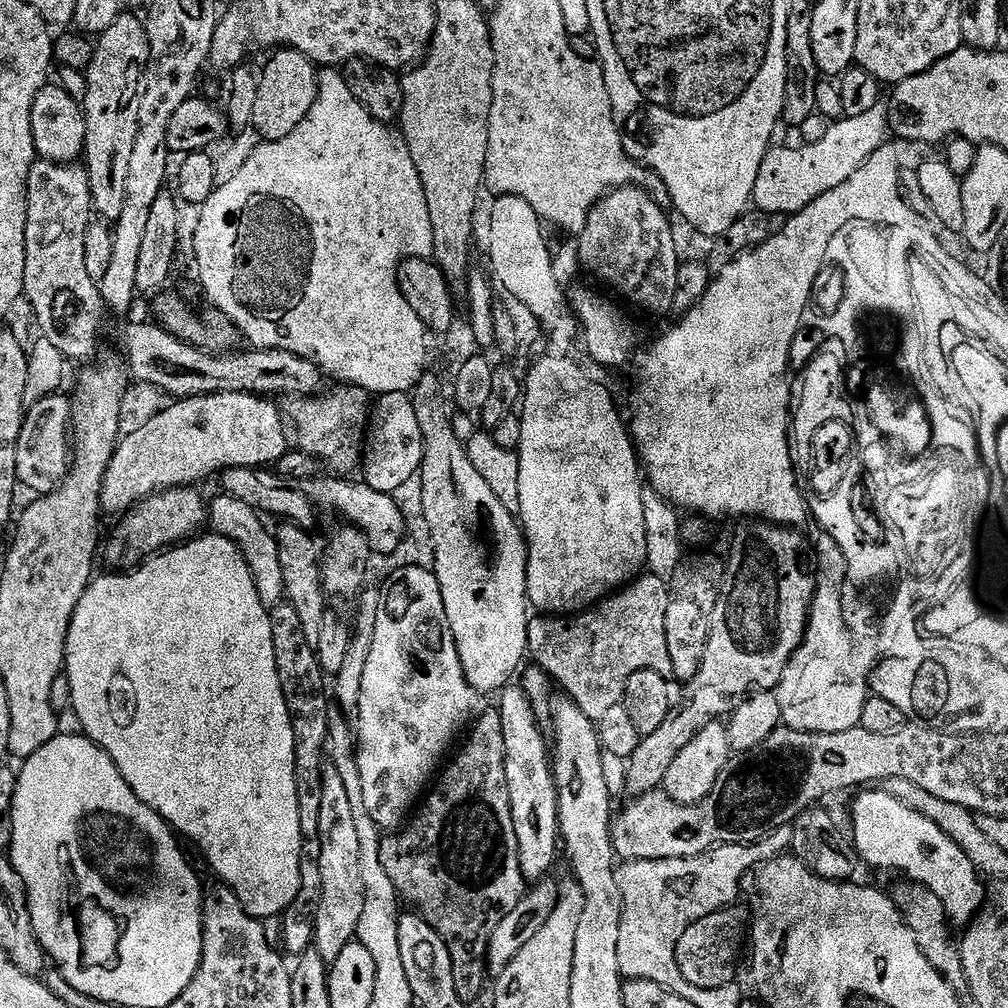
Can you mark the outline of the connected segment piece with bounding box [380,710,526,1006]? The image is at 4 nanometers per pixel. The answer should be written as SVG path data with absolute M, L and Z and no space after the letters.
M490 710L474 724L471 725L472 733L471 728L467 733L468 741L461 746L460 753L456 757L453 755L447 761L448 769L446 764L439 773L440 785L436 789L433 787L423 797L419 805L420 813L418 808L403 830L393 831L380 840L380 861L386 874L390 874L390 882L394 882L397 897L403 903L405 900L413 904L418 915L448 944L454 970L454 990L458 990L458 998L465 1006L471 1005L471 1000L478 999L484 988L488 943L494 930L498 930L498 922L502 922L502 918L506 918L506 914L518 906L526 891L507 793L502 718L496 710Z

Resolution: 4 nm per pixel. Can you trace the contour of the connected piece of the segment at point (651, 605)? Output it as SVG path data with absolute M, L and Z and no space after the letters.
M641 574L623 588L611 593L599 604L567 616L536 614L528 621L528 650L537 665L543 668L557 685L564 687L563 695L576 703L578 710L594 722L602 718L613 706L618 706L626 694L626 682L638 670L654 670L666 677L672 676L670 646L666 646L666 606L668 584L662 578Z

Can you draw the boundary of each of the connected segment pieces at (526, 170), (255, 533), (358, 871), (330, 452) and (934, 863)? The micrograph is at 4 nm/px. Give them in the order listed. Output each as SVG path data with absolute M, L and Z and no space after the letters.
M544 56L544 60L496 60L490 106L490 150L486 150L486 170L484 171L487 191L492 191L492 194L496 196L522 198L522 202L530 202L530 206L545 225L553 224L564 232L578 234L586 226L586 218L590 210L603 196L607 196L616 188L647 185L646 182L650 179L649 173L632 160L630 154L624 149L620 133L620 127L616 125L616 119L612 113L610 90L606 90L606 78L595 59L587 60L579 57L577 60L560 60L560 56L556 56L556 60L552 60L552 56Z
M219 494L213 500L210 500L208 510L208 524L211 531L218 536L230 538L238 546L240 553L246 558L246 562L252 571L254 586L258 586L258 594L262 598L264 607L271 610L285 599L284 583L282 582L282 562L278 562L278 546L276 537L263 524L261 513L255 508L246 506L238 498L227 494Z
M335 768L322 771L322 807L318 813L320 831L320 896L316 900L314 951L331 966L347 944L358 936L358 918L362 918L364 883L362 882L362 846L360 831L354 823L354 809L346 795L346 784Z
M336 386L333 392L321 391L311 396L289 399L286 416L294 429L299 451L313 456L321 465L333 468L336 474L352 474L362 464L365 433L370 415L370 393L364 388Z
M864 790L860 797L852 804L852 832L850 828L850 840L856 849L857 857L864 860L872 868L881 868L884 872L901 872L905 881L914 884L923 884L942 902L949 921L953 925L967 926L972 923L972 917L979 912L986 899L986 884L982 879L982 873L962 854L958 842L950 838L950 834L942 834L930 818L918 814L918 810L910 810L898 798L890 798L883 790Z

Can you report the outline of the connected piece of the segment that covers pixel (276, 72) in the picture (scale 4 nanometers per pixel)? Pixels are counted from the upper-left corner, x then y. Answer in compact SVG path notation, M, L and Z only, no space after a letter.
M281 47L273 51L265 66L259 73L260 85L258 98L254 98L254 118L252 128L260 135L261 141L281 140L310 114L310 106L316 101L318 87L318 68L312 61L306 59L301 52L292 48Z

